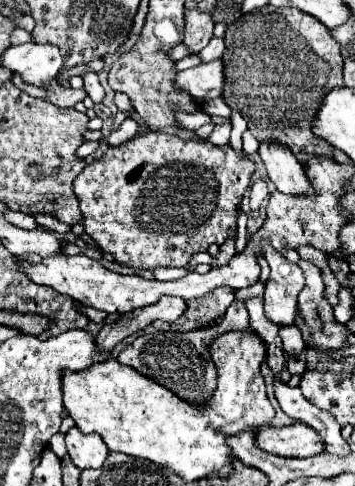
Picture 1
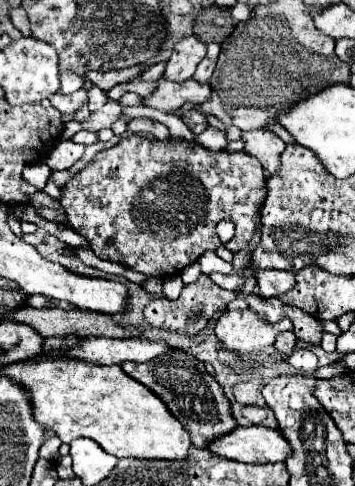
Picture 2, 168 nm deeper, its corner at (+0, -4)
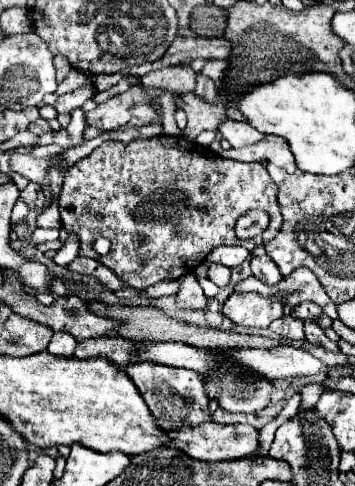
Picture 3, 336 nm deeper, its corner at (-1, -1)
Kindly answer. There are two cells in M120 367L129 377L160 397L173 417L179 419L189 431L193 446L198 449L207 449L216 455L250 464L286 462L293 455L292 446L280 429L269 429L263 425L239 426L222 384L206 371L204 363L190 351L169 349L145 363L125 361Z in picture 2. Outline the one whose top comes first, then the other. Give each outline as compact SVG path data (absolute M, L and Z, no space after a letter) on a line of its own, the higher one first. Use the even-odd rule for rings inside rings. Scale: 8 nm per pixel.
M169 349L145 363L125 361L120 367L129 377L160 397L173 417L179 419L181 425L189 431L193 446L198 449L209 448L213 441L221 440L221 437L233 433L239 427L239 420L233 414L232 404L222 384L206 371L204 363L190 351Z
M263 425L239 426L207 448L216 455L250 464L286 462L293 455L292 446L280 429Z

